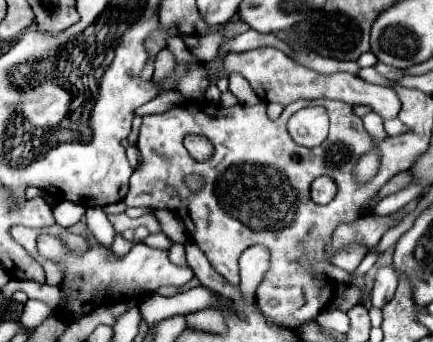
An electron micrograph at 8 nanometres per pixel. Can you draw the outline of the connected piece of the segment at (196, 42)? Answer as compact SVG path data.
M219 32L205 34L205 36L187 36L187 48L199 58L202 63L216 60L218 51L223 43L223 36Z

